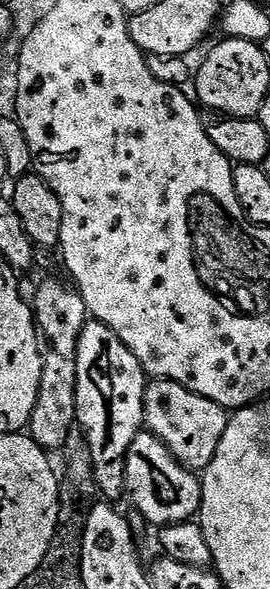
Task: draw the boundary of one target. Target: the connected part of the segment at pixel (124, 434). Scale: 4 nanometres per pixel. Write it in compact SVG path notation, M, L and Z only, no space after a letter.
M89 321L83 326L77 351L77 409L75 418L83 426L87 452L95 470L98 494L107 501L124 498L127 485L127 454L133 437L144 430L143 406L149 376L128 349L104 323Z

